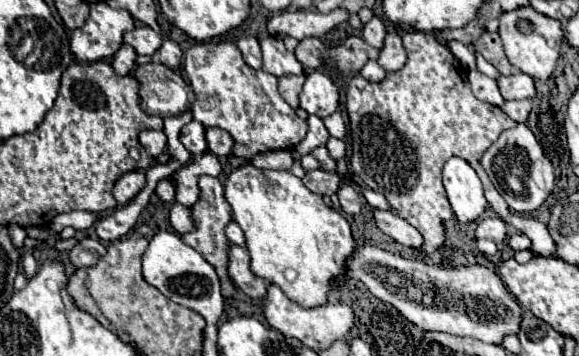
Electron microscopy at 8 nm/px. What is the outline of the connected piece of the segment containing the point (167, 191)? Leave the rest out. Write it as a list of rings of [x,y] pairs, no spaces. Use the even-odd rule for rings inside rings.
[[[158,181],[154,193],[156,193],[164,203],[174,201],[174,185],[172,185],[170,181]]]

